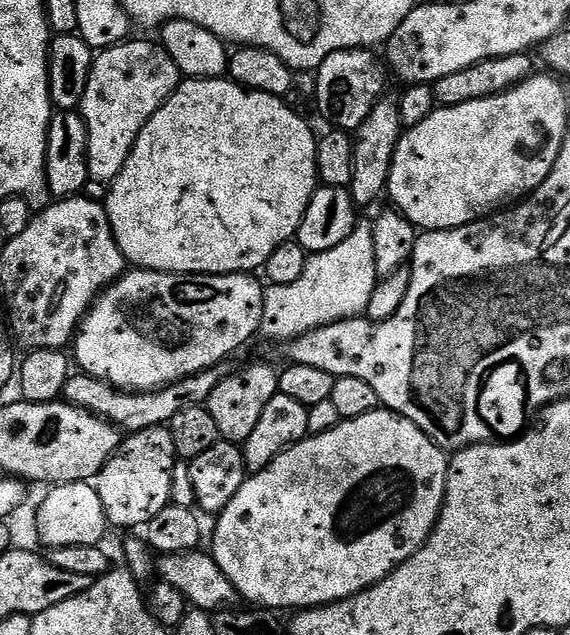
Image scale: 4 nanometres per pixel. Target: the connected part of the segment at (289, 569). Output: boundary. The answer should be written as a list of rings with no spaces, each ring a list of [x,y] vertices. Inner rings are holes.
[[[378,408],[367,412],[358,418],[346,418],[331,432],[306,436],[302,442],[284,450],[267,468],[250,473],[245,479],[243,488],[235,492],[235,500],[227,504],[227,508],[216,519],[217,527],[213,530],[213,559],[223,568],[227,580],[231,580],[234,591],[246,598],[246,603],[257,608],[264,608],[274,612],[289,610],[300,612],[311,606],[330,606],[333,602],[347,600],[383,580],[399,564],[403,564],[431,536],[441,516],[441,505],[445,502],[445,485],[449,475],[449,458],[446,451],[434,444],[421,429],[411,420],[399,416],[393,410]]]

